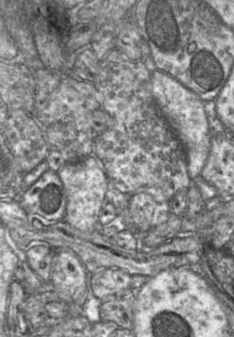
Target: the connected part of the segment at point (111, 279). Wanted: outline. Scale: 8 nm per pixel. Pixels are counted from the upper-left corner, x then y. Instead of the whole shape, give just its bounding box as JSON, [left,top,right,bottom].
[89,269,131,302]

